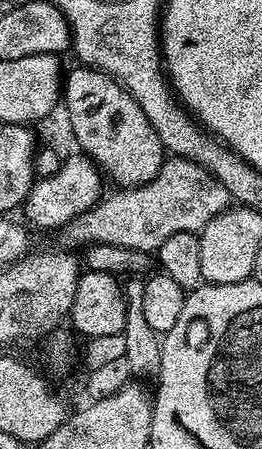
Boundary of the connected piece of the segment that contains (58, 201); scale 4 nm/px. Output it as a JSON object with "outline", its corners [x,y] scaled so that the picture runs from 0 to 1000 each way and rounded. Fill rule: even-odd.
{"outline":[[[252,347],[237,359],[229,379],[195,392],[134,399],[130,412],[99,437],[92,470],[99,481],[145,508],[248,510],[298,481],[313,481],[340,463],[359,461],[397,434],[389,401],[397,385],[340,347]]]}

